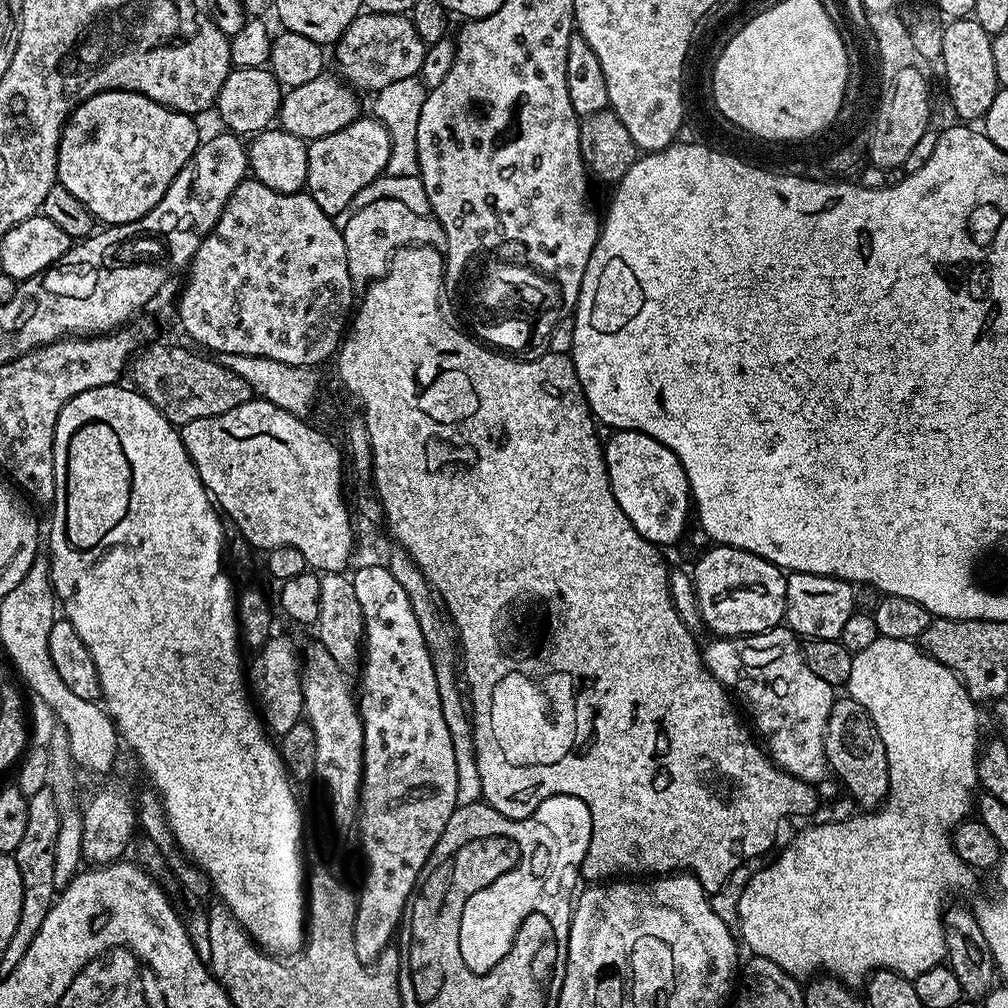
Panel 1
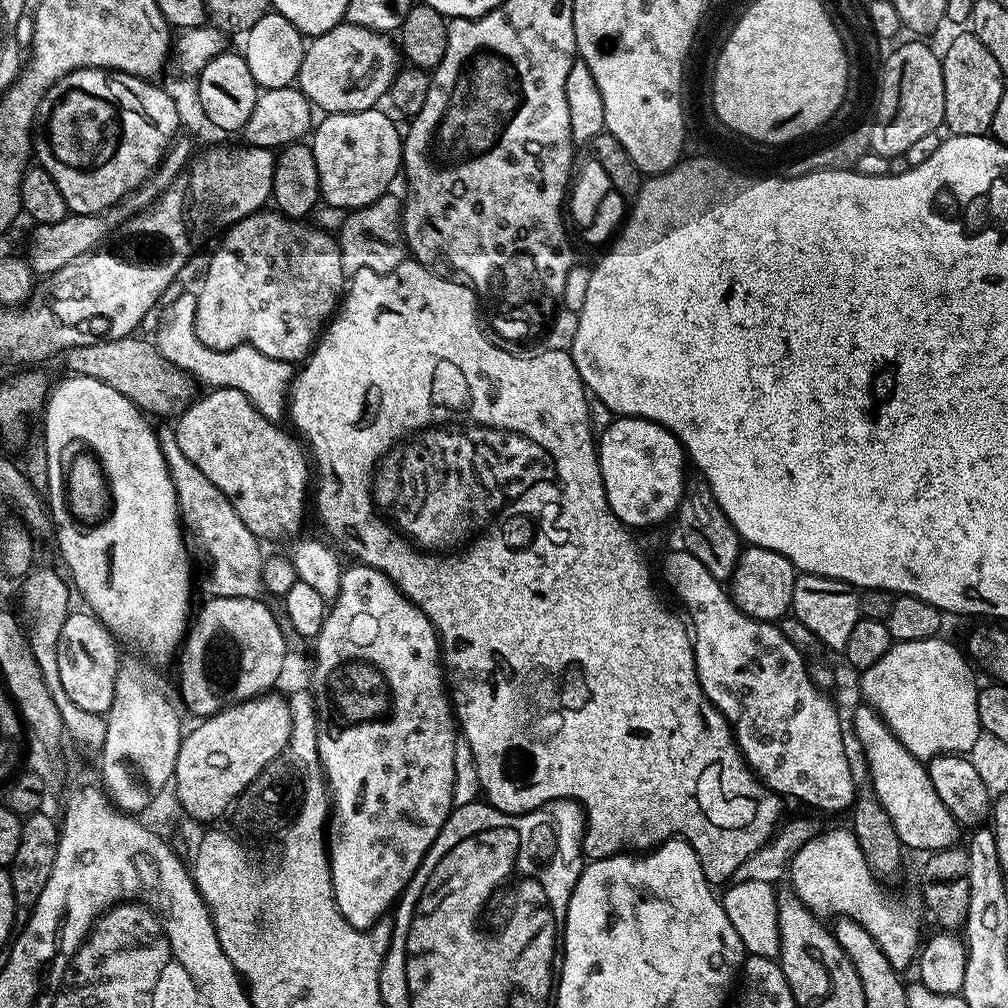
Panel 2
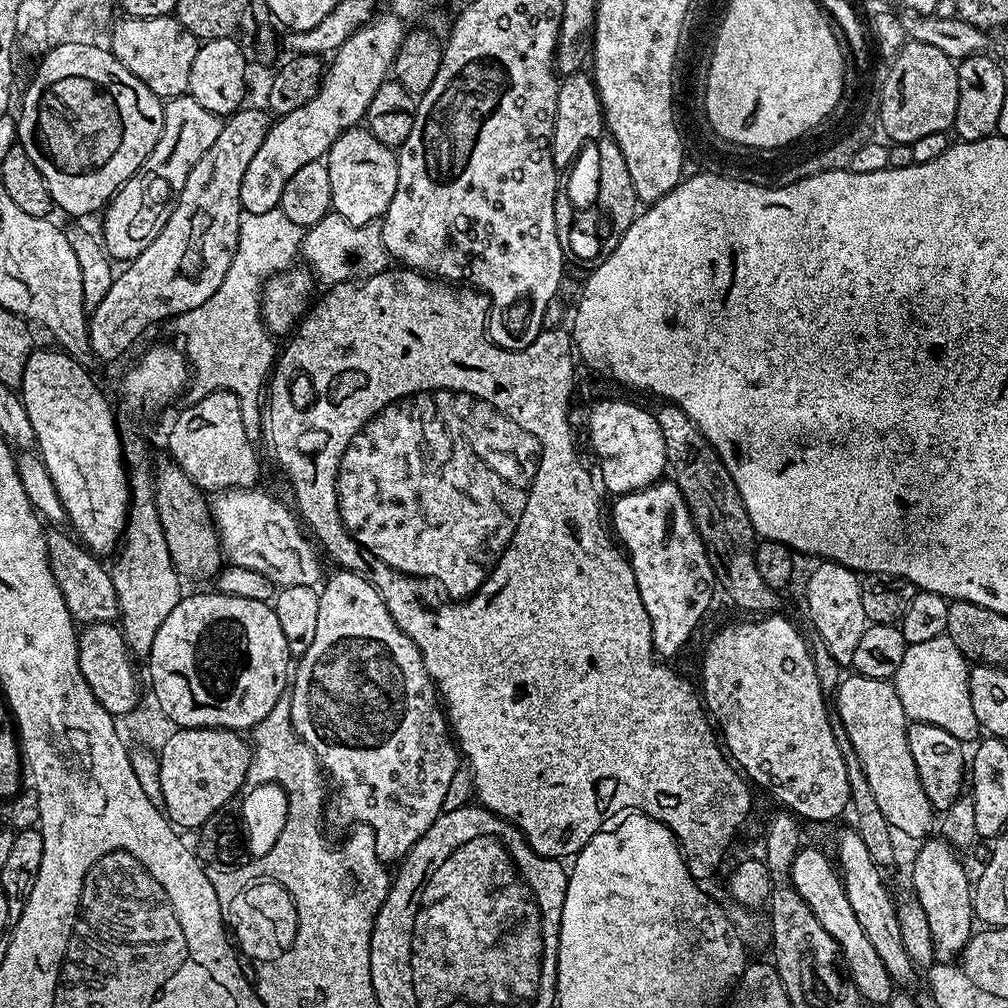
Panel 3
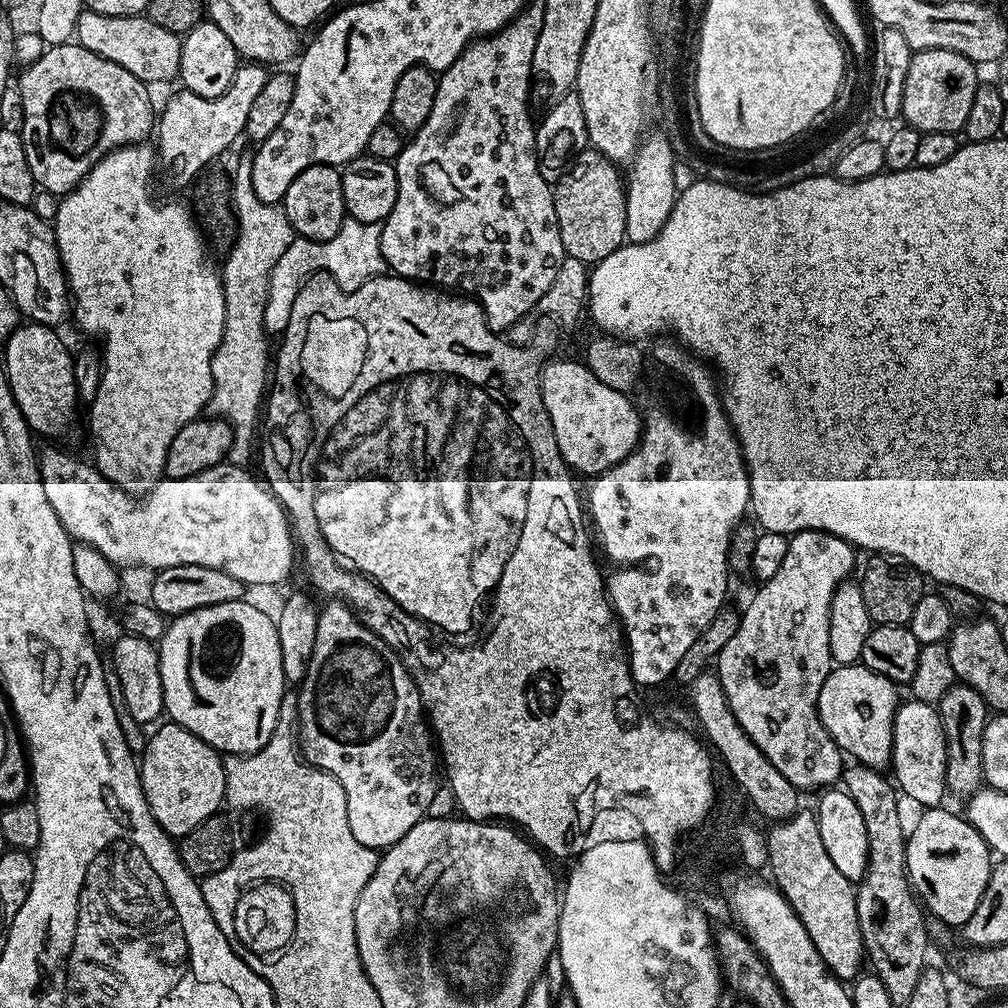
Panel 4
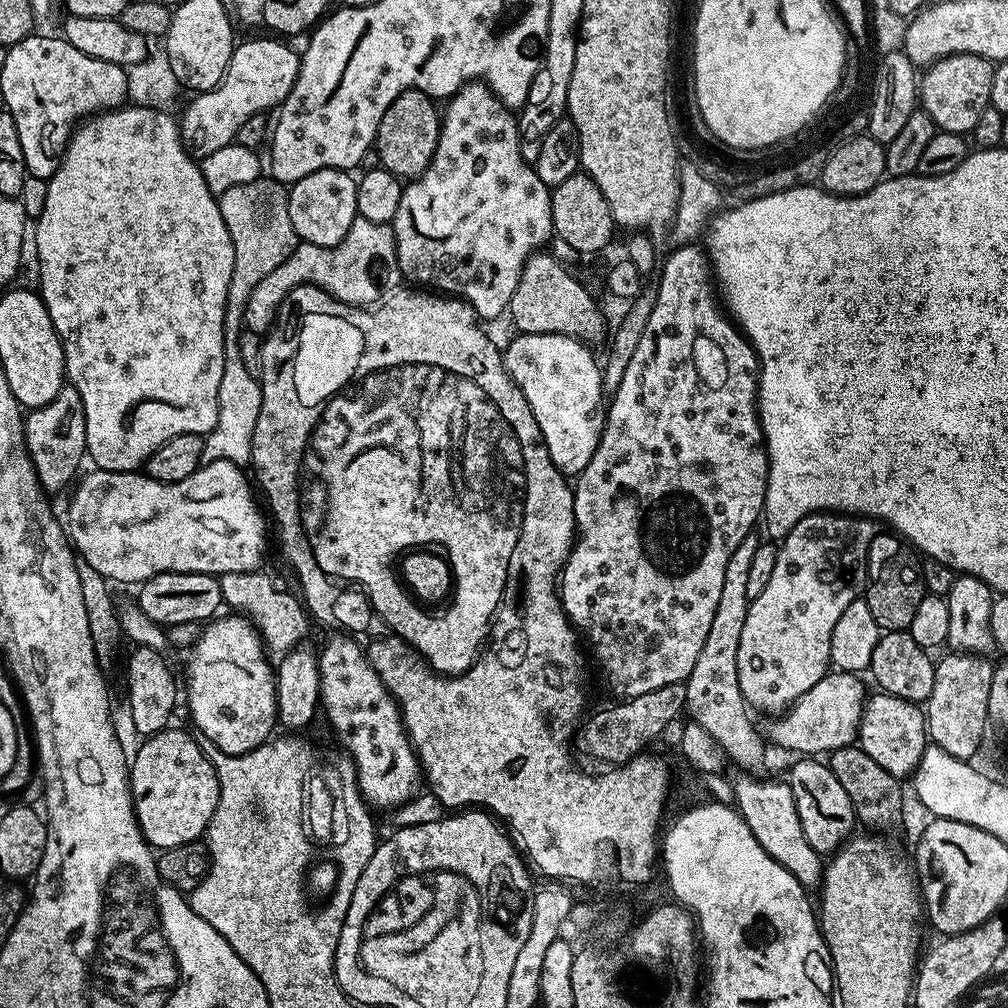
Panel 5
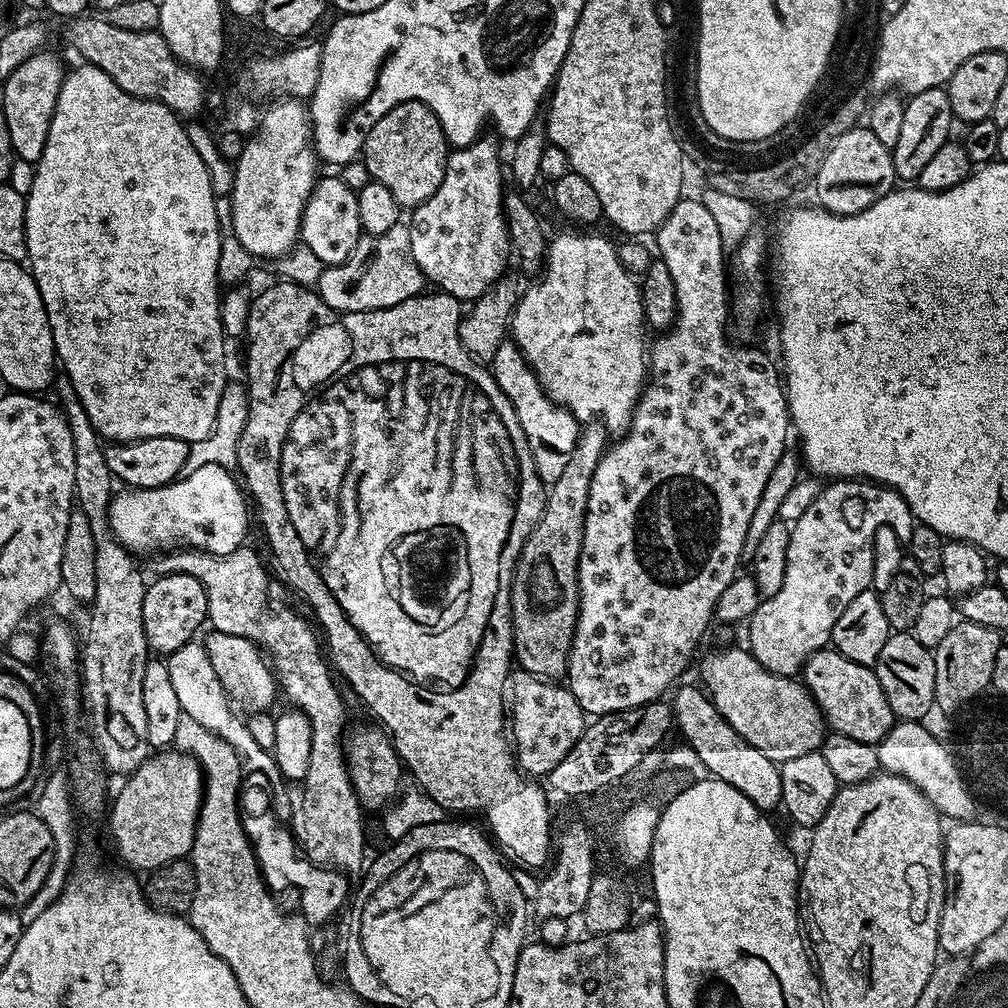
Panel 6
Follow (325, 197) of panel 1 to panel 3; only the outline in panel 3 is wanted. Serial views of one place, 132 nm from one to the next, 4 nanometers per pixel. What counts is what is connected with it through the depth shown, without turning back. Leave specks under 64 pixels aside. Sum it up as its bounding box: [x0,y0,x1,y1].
[326,126,400,226]

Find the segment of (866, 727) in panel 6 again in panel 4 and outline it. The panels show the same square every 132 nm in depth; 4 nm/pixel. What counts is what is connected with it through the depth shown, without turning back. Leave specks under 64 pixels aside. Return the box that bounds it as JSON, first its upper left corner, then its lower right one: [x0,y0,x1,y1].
[892,698,948,809]

